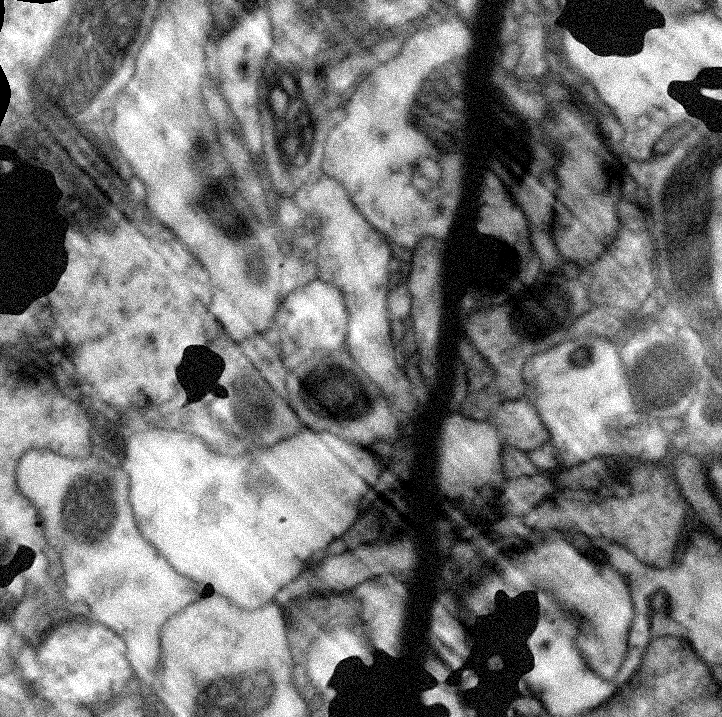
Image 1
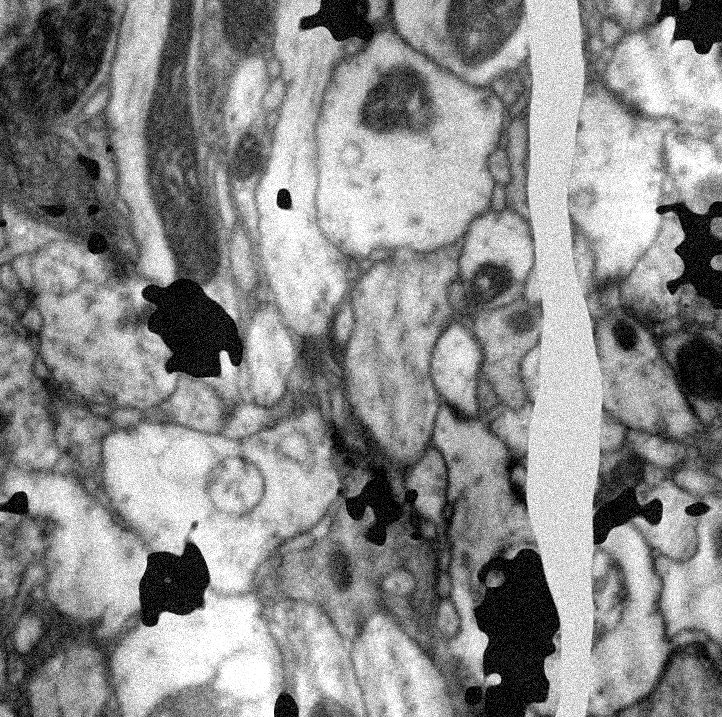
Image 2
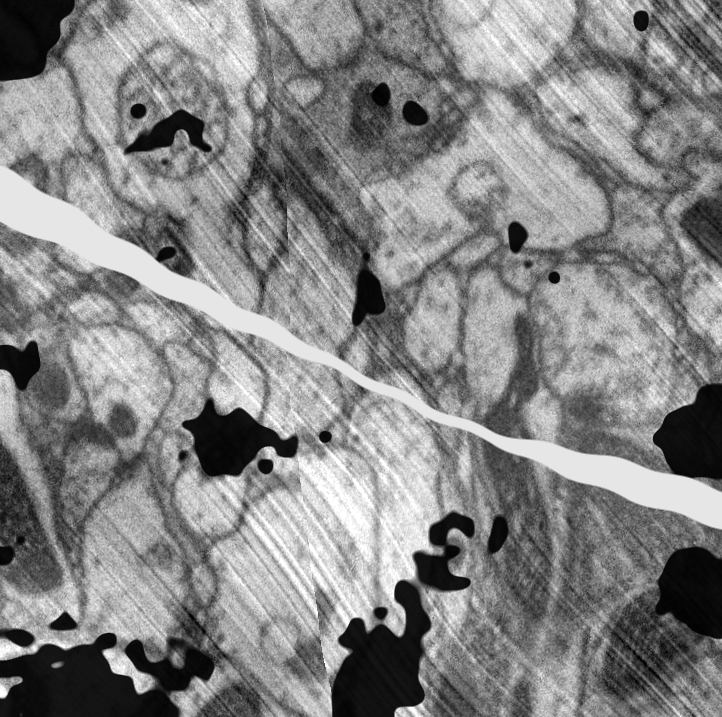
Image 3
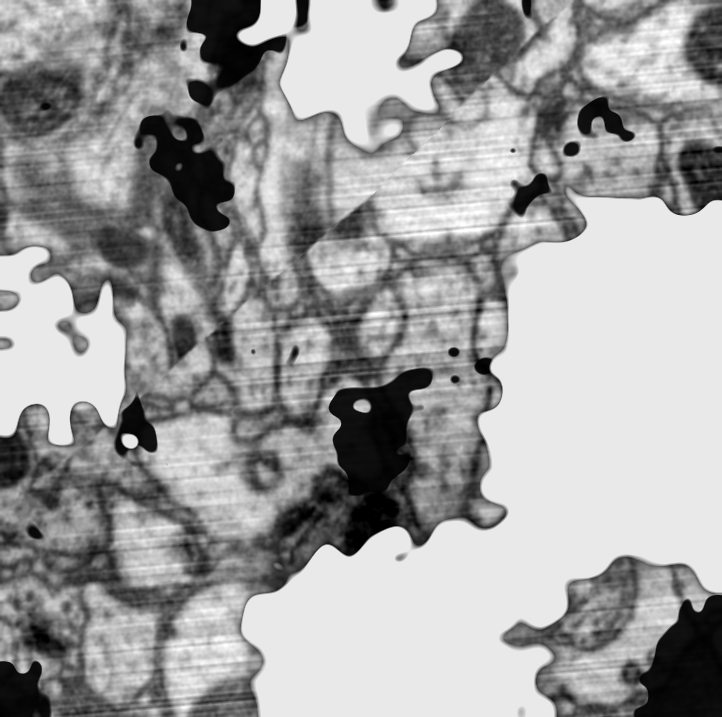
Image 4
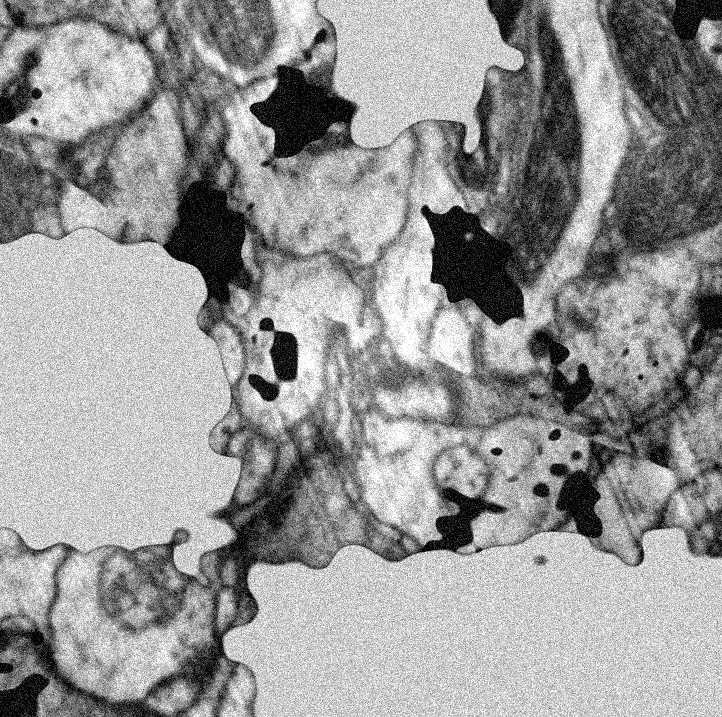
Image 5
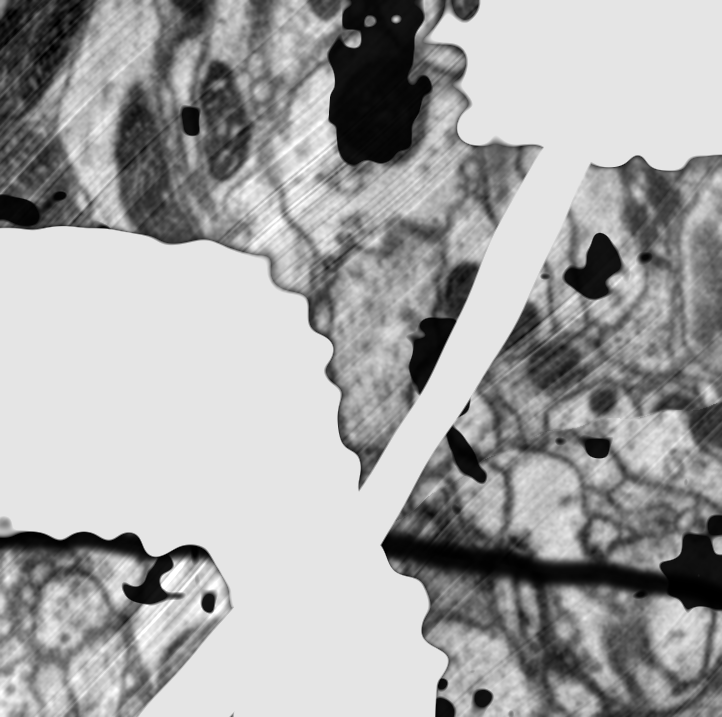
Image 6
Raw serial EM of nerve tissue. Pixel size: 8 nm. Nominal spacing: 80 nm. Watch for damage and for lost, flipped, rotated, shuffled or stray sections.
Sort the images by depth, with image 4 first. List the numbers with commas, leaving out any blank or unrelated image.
4, 3, 2, 5, 6, 1

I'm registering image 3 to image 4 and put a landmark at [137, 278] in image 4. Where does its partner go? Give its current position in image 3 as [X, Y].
[571, 418]

